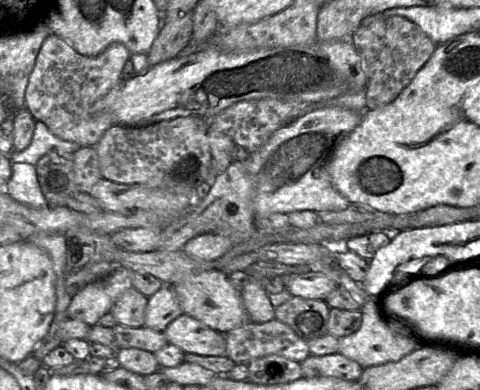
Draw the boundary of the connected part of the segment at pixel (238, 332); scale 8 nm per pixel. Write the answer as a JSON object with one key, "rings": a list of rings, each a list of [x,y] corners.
{"rings":[[[277,319],[263,323],[248,321],[242,326],[226,333],[225,339],[226,355],[235,364],[248,364],[253,359],[271,354],[280,355],[301,363],[311,355],[308,342],[299,337],[287,324]]]}

